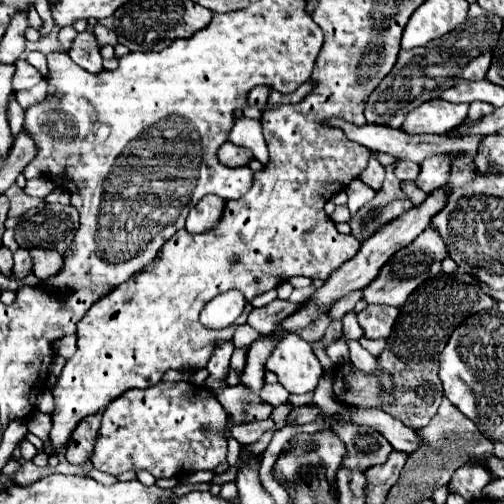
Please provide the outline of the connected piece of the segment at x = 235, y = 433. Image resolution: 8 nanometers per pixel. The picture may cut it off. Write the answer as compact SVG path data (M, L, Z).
M266 419L266 421L258 421L258 423L248 423L248 425L226 427L224 435L226 435L226 439L234 437L240 445L252 445L252 443L256 443L262 437L264 431L268 431L272 427L274 427L274 421Z

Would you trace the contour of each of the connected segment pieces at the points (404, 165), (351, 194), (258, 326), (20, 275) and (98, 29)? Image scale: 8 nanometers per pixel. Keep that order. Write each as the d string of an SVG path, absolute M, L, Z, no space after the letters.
M400 161L400 163L394 167L394 173L396 173L396 177L398 177L400 181L406 181L406 179L414 181L414 179L418 177L418 173L420 173L420 165L418 165L418 163L412 163L412 161Z
M354 179L348 187L346 187L346 193L348 193L348 209L350 209L350 213L352 215L356 215L358 213L358 209L360 207L364 207L370 199L374 199L374 191L368 187L368 185L364 185L360 179Z
M274 299L272 303L268 303L262 309L252 309L250 317L248 317L248 325L252 325L258 333L268 333L272 329L276 329L286 315L292 315L296 309L300 309L305 304L303 302L284 301L284 299Z
M26 249L14 251L14 275L12 279L24 279L32 271L32 255Z
M96 23L96 27L94 27L94 35L96 35L100 47L102 45L116 45L116 33L112 29L100 25L100 23Z

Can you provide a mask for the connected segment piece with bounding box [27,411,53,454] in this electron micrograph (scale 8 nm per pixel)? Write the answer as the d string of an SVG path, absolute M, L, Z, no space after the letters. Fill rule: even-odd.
M35 411L27 419L28 430L34 435L38 436L44 444L44 452L53 452L51 443L49 442L49 433L52 428L51 415ZM35 414L35 415L34 415Z

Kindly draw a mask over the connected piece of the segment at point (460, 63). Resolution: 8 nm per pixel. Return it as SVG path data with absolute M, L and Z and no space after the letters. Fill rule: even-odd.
M472 3L468 9L466 21L440 39L432 39L424 47L416 47L412 51L400 51L396 65L392 71L380 81L380 85L372 91L364 117L368 123L380 123L398 129L406 115L430 99L430 93L442 93L454 85L456 79L484 79L490 69L492 49L498 43L502 29L502 21L496 13L484 11L478 3Z

